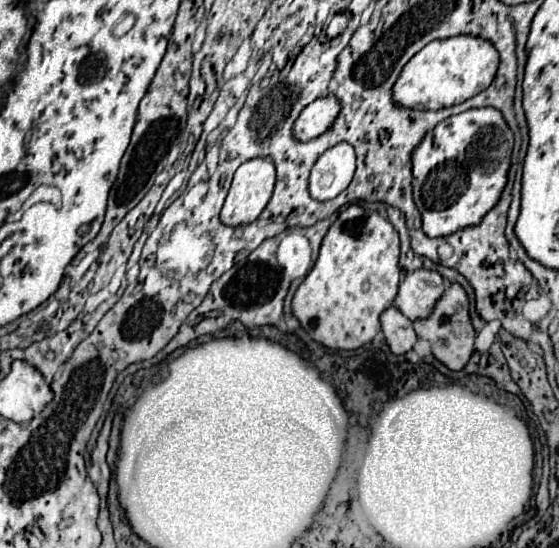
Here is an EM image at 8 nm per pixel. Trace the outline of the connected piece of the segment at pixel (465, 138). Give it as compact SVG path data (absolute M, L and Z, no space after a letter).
M479 107L453 115L429 131L413 151L413 201L423 217L427 237L447 237L465 227L475 227L499 203L507 185L513 151L513 133L503 115L493 107Z

